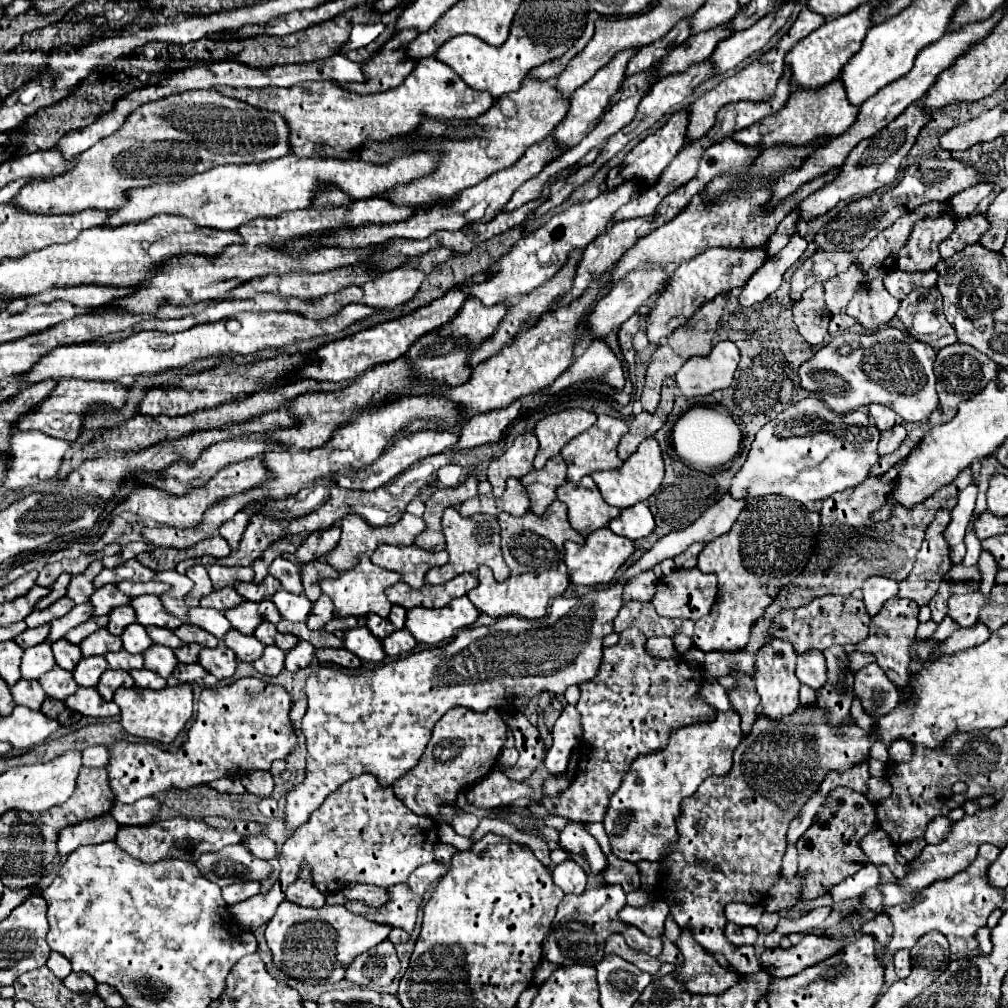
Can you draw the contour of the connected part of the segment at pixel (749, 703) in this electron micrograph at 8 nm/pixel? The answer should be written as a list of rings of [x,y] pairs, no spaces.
[[[731,672],[731,676],[737,678],[739,688],[729,690],[729,700],[731,700],[733,710],[737,710],[737,714],[741,716],[743,734],[749,734],[753,722],[757,720],[755,708],[759,706],[759,698],[757,698],[757,692],[755,692],[755,684],[753,684],[753,680],[751,680],[749,676],[745,676],[745,674]]]

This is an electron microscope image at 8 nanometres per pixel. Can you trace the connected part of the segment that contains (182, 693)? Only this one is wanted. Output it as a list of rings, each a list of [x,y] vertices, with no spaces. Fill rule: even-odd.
[[[191,684],[167,686],[163,690],[147,690],[147,688],[119,688],[115,690],[113,702],[121,708],[121,726],[139,738],[155,740],[161,744],[171,744],[177,734],[185,728],[187,720],[193,714],[193,692]]]

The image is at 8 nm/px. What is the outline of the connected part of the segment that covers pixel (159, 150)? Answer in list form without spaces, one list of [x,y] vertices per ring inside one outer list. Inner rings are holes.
[[[191,90],[139,106],[121,130],[79,154],[71,172],[25,184],[15,202],[33,214],[75,214],[87,208],[117,210],[123,206],[127,190],[133,188],[177,182],[221,164],[271,160],[287,154],[289,126],[281,114],[257,110],[217,90]],[[187,134],[189,140],[185,140]]]

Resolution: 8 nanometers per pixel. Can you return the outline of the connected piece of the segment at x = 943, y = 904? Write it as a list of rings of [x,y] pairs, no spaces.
[[[983,844],[979,848],[977,858],[961,874],[955,874],[949,880],[939,880],[939,882],[927,886],[909,904],[899,904],[899,906],[893,906],[893,908],[885,908],[887,916],[891,918],[891,922],[895,926],[895,934],[893,934],[891,942],[887,944],[887,950],[889,952],[901,950],[901,948],[911,950],[915,946],[915,942],[931,930],[941,932],[949,940],[949,950],[951,950],[953,956],[957,956],[957,954],[963,956],[963,954],[979,948],[977,930],[987,924],[989,914],[993,910],[1001,908],[1003,900],[1005,900],[1005,890],[991,886],[989,880],[987,880],[987,870],[995,862],[999,852],[1001,850],[997,846]]]

